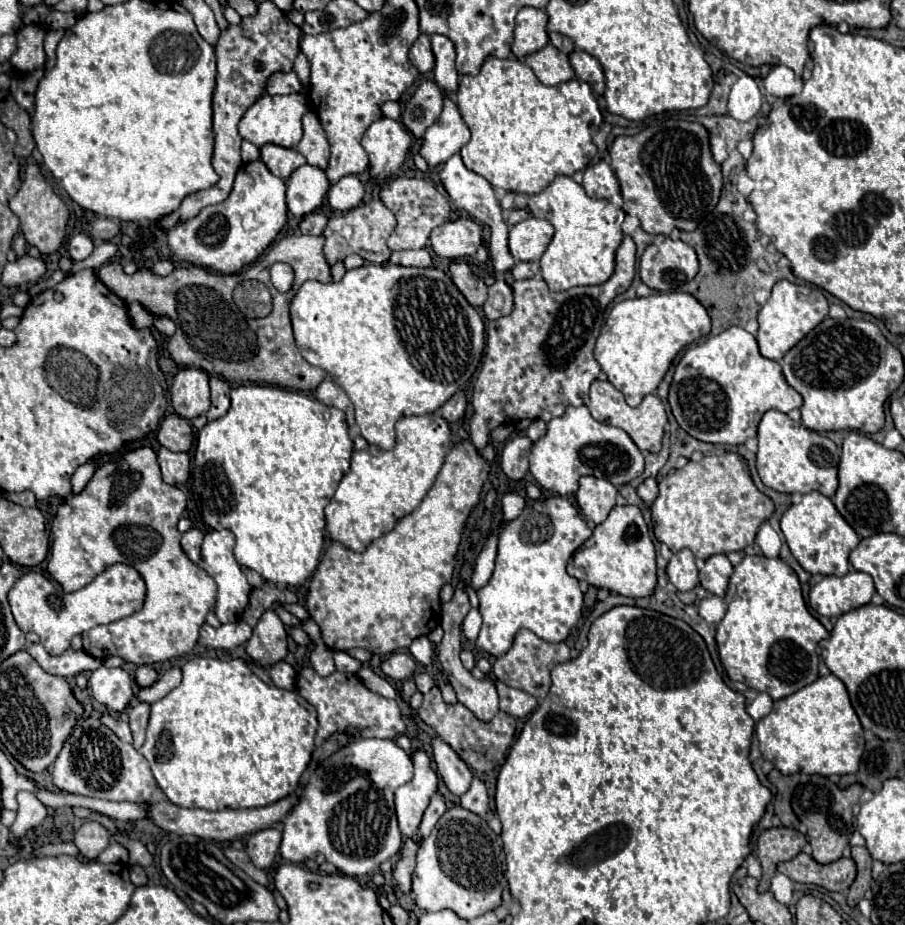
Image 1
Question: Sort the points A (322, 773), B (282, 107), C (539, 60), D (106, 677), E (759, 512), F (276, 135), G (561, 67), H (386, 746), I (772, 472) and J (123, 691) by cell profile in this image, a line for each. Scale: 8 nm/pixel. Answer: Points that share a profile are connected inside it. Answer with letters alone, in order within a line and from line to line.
A H
B F
C G
D J
E
I

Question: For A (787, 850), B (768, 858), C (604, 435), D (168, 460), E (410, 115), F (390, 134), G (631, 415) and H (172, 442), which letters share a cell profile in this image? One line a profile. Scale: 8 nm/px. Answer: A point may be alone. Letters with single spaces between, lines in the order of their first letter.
A B
C
D
E
F
G
H

